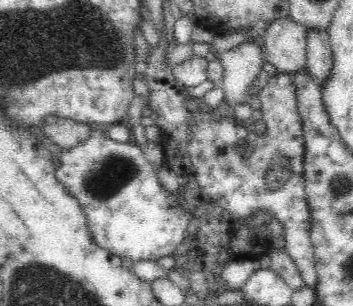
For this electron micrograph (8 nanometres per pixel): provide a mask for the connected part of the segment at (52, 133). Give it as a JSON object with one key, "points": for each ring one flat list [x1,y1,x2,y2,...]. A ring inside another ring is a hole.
{"points":[[48,115,43,120,41,132,49,142,58,144,63,150,82,144,91,133,87,124,76,123,70,119]]}

